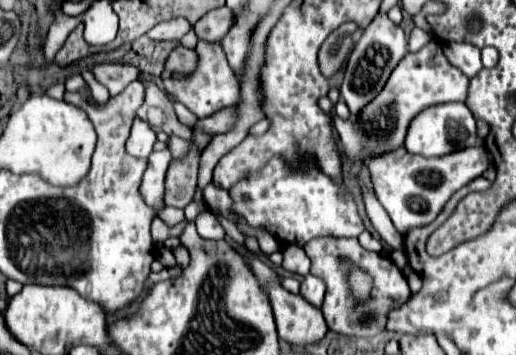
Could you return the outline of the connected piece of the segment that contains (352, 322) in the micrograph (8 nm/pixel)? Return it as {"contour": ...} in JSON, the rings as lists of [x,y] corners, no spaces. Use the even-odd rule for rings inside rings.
{"contour":[[[315,239],[313,243],[305,245],[305,253],[311,259],[311,273],[323,277],[327,283],[327,293],[321,311],[325,315],[329,329],[335,333],[353,335],[353,337],[375,337],[385,331],[385,321],[389,311],[395,305],[401,307],[411,297],[407,279],[397,269],[397,265],[389,257],[383,257],[381,253],[363,249],[357,239]],[[357,267],[365,271],[373,283],[373,289],[367,299],[353,297],[347,281],[349,279],[347,275]]]}

